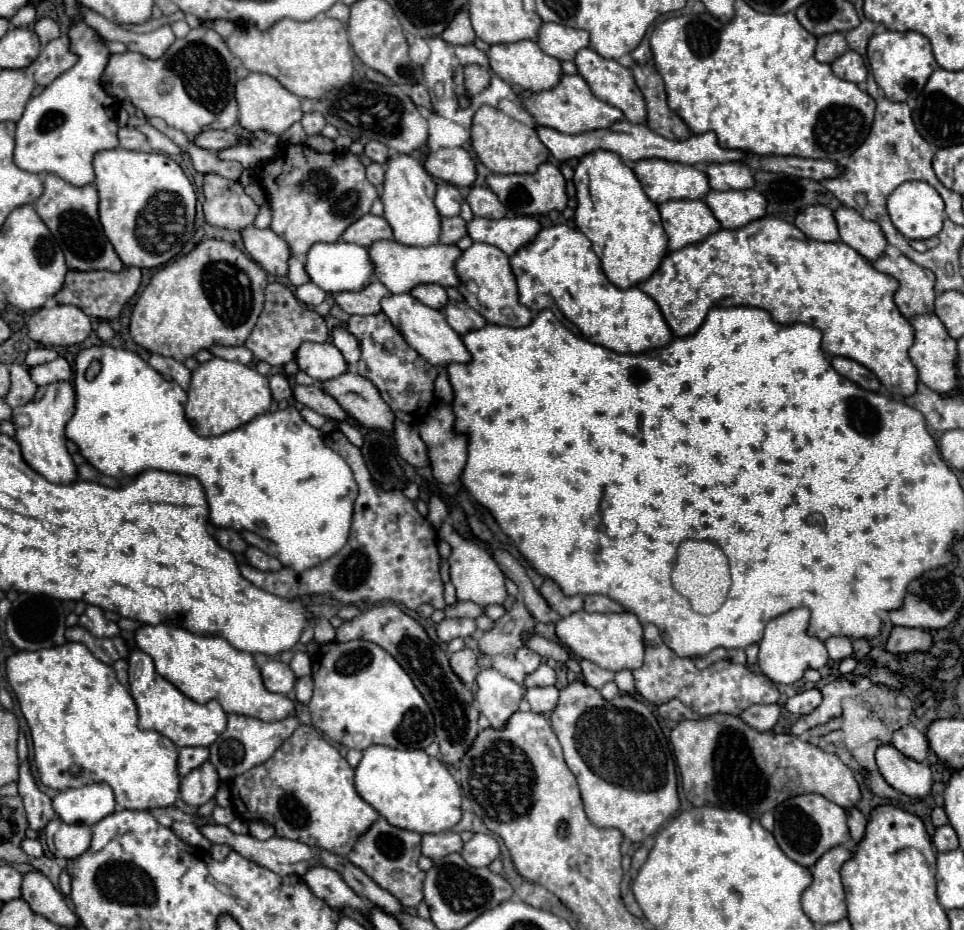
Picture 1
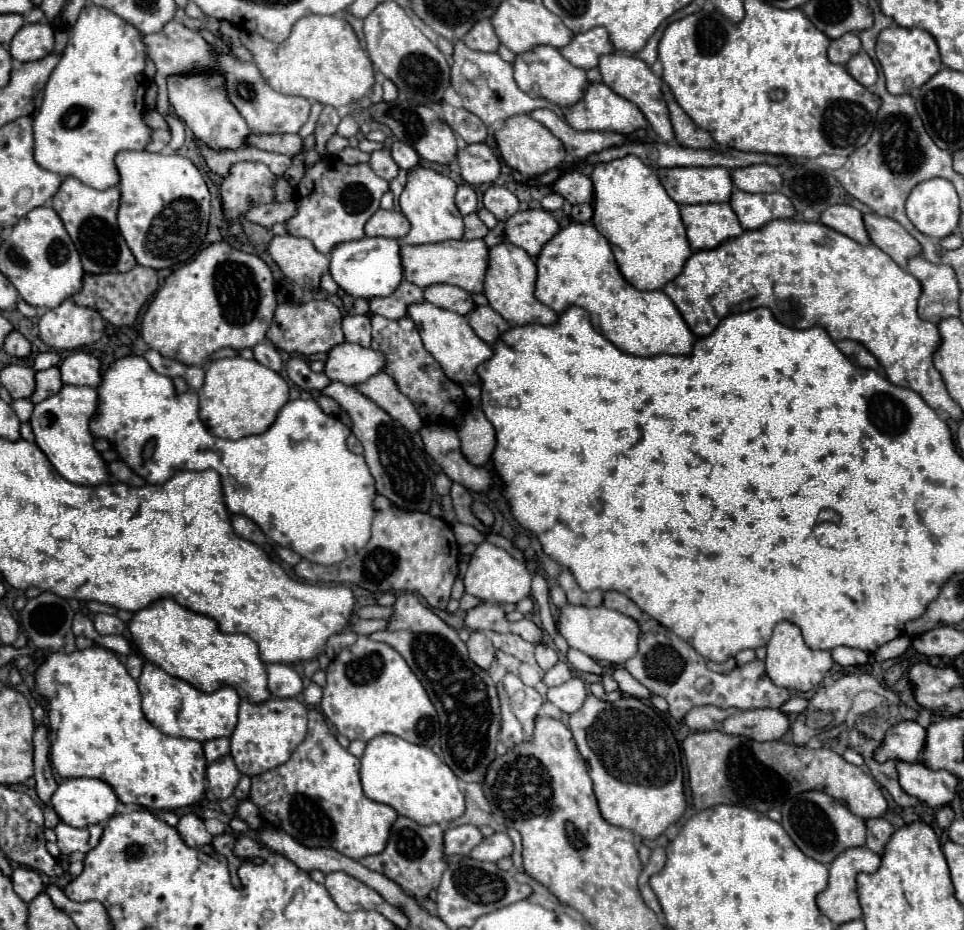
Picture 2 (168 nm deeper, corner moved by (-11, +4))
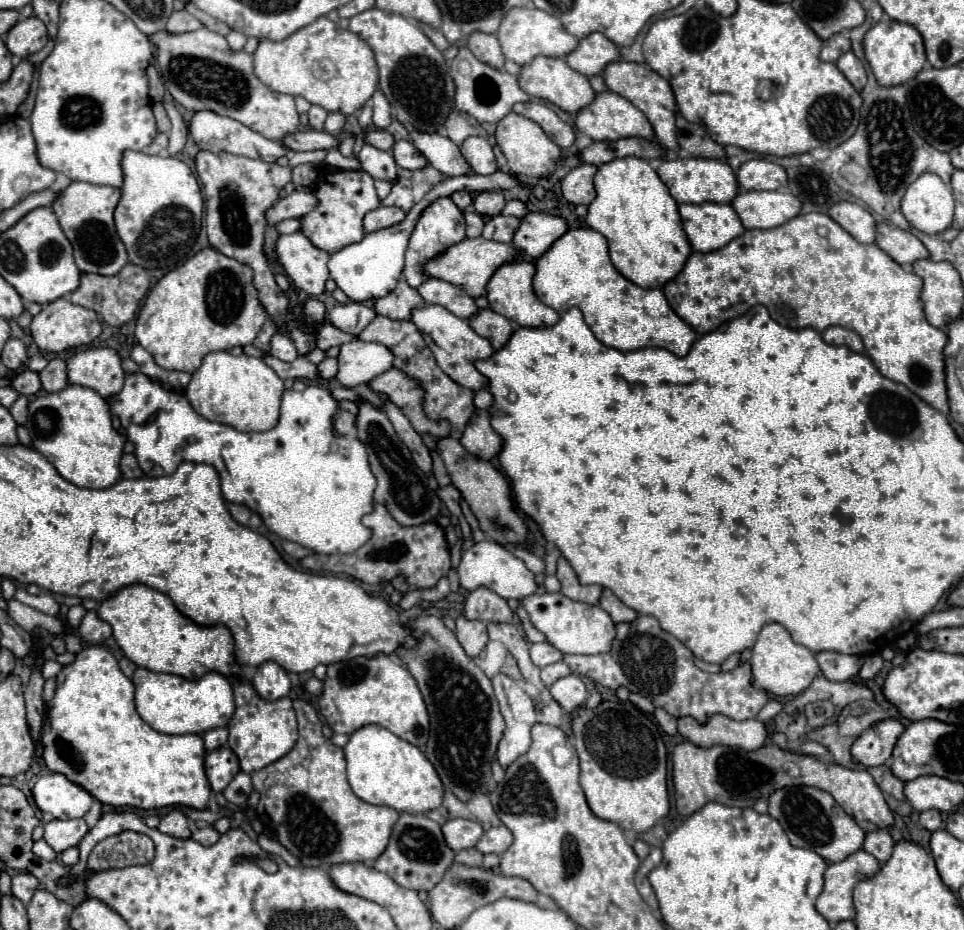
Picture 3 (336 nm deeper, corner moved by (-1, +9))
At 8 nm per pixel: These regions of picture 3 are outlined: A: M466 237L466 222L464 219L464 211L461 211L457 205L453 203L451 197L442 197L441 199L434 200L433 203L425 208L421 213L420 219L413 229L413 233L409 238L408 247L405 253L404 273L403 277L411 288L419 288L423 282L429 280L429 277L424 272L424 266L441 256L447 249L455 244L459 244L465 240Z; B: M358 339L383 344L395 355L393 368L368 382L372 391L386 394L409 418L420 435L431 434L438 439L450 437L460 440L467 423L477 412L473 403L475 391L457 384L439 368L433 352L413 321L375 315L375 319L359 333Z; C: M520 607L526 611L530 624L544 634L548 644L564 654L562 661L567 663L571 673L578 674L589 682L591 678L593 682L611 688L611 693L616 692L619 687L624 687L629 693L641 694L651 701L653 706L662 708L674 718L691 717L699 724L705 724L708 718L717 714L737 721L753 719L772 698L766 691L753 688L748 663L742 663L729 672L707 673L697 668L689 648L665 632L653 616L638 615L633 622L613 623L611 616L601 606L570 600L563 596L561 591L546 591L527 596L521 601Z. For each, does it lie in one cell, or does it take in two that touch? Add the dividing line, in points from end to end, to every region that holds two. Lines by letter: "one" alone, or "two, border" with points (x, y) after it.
A: one
B: two, border (393, 367), (421, 383), (425, 393), (424, 411), (432, 419), (446, 419), (450, 436)
C: two, border (615, 623), (613, 639), (608, 651), (594, 654), (567, 653), (564, 655)

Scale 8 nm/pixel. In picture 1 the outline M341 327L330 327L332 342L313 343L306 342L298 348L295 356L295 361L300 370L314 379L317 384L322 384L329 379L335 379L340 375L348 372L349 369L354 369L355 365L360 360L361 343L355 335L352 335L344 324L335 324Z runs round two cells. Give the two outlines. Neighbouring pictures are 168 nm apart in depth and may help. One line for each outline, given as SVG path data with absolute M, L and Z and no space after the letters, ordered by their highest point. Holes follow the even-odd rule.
M335 324L341 327L330 327L330 334L332 335L332 342L340 352L344 354L346 362L350 369L354 369L355 365L360 360L361 343L355 335L352 335L344 324Z
M306 342L298 348L295 361L300 370L322 384L348 372L349 364L344 354L333 343Z

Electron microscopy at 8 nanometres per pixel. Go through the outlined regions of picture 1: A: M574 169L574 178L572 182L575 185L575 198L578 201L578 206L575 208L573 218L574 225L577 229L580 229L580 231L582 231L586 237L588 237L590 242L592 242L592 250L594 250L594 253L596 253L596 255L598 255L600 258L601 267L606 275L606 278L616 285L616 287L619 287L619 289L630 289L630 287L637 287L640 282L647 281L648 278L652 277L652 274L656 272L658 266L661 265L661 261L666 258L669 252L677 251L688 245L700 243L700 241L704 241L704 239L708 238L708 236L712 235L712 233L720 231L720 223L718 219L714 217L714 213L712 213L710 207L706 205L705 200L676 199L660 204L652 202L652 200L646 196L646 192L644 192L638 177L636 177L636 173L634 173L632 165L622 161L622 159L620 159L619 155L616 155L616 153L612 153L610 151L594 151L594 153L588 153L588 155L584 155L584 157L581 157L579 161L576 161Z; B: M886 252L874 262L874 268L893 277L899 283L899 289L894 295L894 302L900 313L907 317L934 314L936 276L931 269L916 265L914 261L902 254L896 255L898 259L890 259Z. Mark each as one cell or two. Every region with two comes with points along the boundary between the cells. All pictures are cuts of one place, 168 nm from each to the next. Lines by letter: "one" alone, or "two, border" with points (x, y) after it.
A: two, border (658, 204), (657, 208), (667, 236), (667, 248), (669, 251)
B: one

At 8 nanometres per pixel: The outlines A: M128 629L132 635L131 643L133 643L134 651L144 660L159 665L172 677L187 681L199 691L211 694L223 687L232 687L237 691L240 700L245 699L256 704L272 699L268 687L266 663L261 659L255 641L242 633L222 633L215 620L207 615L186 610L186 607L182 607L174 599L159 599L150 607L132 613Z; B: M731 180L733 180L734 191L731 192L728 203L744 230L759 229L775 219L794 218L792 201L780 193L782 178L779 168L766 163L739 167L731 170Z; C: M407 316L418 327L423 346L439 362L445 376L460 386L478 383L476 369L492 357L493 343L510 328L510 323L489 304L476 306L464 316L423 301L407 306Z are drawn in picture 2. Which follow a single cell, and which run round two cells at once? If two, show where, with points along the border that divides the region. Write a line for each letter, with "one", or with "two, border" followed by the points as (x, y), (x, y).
A: one
B: two, border (734, 188), (747, 192), (779, 191)
C: two, border (466, 316), (470, 328), (491, 346)

